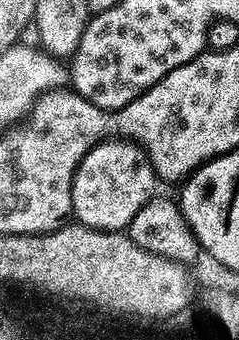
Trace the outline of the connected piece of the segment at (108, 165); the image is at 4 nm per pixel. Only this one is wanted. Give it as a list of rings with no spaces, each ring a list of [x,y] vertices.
[[[111,137],[101,143],[96,143],[78,166],[78,172],[74,174],[72,187],[73,218],[84,227],[94,227],[97,231],[122,231],[129,228],[132,217],[140,213],[140,209],[155,194],[156,176],[154,167],[145,151],[133,141],[127,141],[121,137]]]

